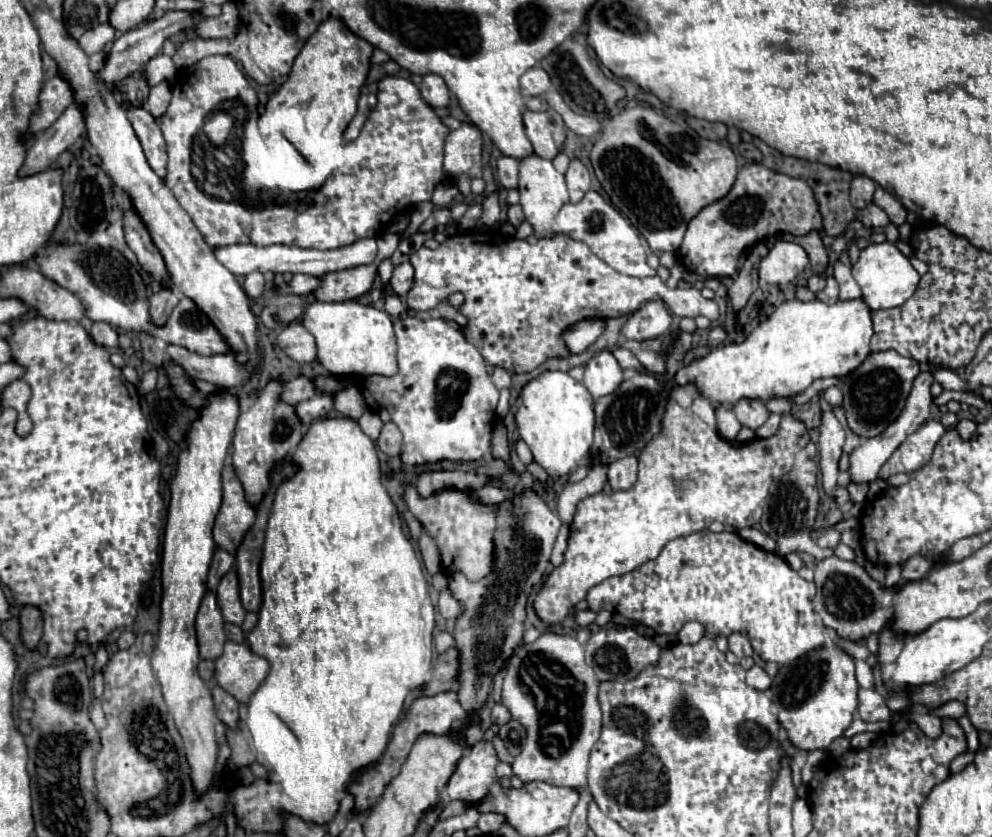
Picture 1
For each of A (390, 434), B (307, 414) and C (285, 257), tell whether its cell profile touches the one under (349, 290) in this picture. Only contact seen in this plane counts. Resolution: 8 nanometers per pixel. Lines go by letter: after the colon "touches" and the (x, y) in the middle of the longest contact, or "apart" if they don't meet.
A: apart
B: apart
C: touches (346, 269)

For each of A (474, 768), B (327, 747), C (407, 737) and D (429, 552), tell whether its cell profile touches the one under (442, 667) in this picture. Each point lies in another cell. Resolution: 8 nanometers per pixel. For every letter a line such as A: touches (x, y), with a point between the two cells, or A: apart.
A: apart
B: touches (433, 664)
C: touches (438, 693)
D: apart

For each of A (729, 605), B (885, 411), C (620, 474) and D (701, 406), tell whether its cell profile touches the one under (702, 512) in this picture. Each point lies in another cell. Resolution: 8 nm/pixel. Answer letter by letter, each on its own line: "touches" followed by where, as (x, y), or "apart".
A: touches (646, 561)
B: apart
C: touches (635, 480)
D: touches (702, 420)

